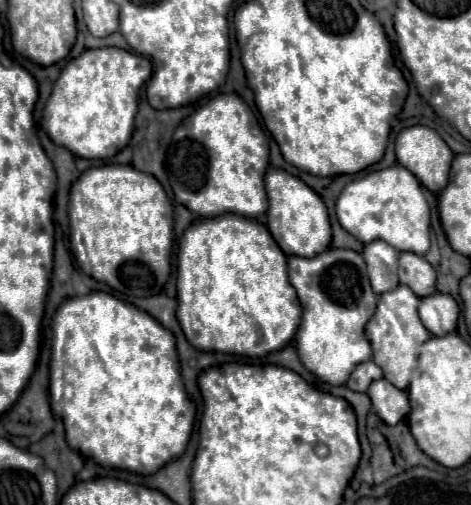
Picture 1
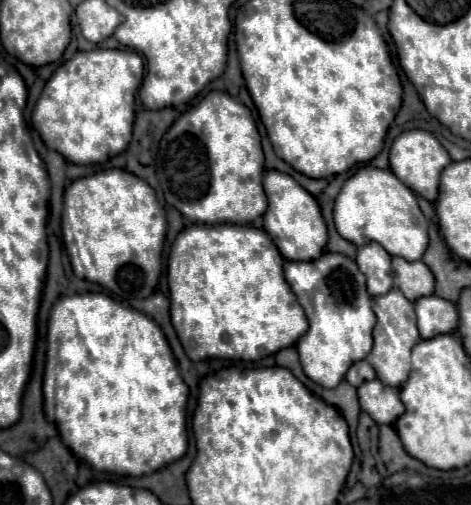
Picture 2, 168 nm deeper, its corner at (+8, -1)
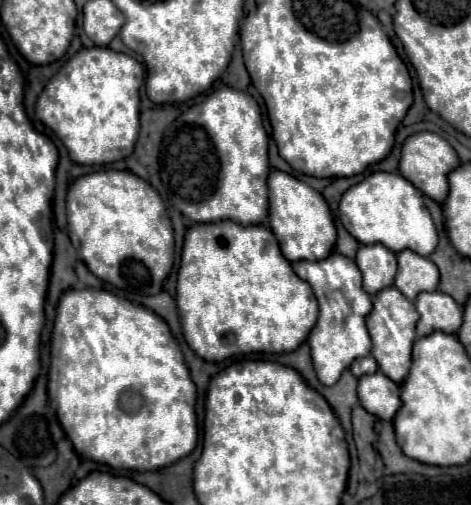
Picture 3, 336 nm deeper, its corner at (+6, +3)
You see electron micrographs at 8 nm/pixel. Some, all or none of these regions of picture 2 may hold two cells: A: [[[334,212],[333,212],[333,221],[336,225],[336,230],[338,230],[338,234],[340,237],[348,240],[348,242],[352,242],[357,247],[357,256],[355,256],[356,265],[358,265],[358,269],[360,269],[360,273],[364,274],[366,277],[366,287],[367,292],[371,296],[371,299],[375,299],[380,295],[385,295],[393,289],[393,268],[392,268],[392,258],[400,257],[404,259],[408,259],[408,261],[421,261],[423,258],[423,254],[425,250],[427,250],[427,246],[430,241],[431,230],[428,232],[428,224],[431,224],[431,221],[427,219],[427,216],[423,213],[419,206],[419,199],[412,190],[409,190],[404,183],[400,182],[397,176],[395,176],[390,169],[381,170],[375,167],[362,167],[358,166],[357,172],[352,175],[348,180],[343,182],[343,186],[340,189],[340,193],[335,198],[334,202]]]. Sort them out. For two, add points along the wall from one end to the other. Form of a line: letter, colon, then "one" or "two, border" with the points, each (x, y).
A: two, border (357, 247), (370, 241), (377, 241), (392, 257)

